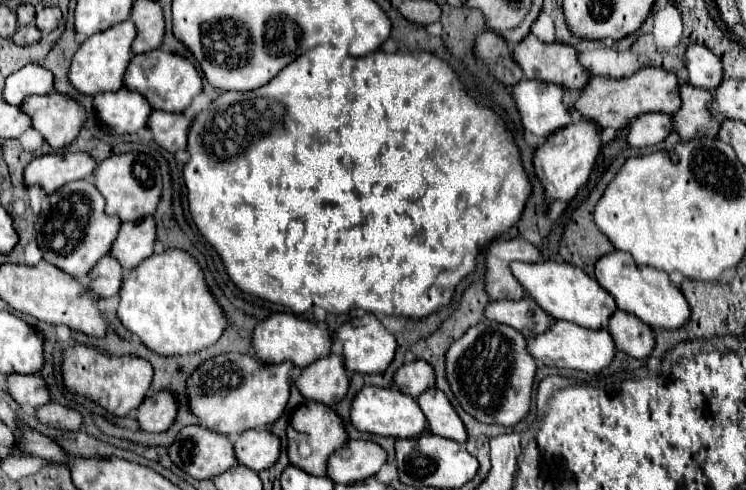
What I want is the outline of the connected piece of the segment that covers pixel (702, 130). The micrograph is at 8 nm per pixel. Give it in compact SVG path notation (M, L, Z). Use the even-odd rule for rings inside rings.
M684 83L680 87L682 107L678 113L672 115L676 121L676 133L682 139L696 139L696 137L716 137L720 129L720 121L710 113L712 93L694 85Z

